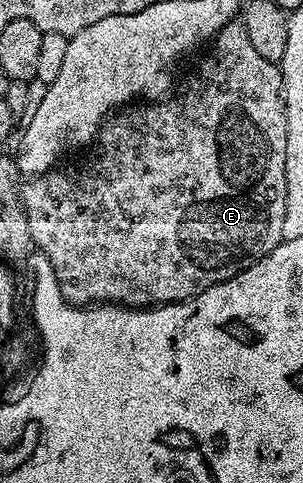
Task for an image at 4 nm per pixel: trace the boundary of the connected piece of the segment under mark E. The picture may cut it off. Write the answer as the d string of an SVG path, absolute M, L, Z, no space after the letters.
M238 18L229 20L213 37L210 46L210 53L199 62L194 77L187 82L186 89L178 97L175 95L165 102L142 102L137 106L127 106L113 113L103 123L92 148L94 157L86 172L69 176L66 172L51 170L43 176L27 179L21 185L22 209L28 218L30 243L48 258L60 290L70 304L117 304L132 309L179 304L181 300L192 300L204 290L230 280L237 272L250 268L282 243L286 213L286 101L282 90L282 69L278 64L268 62L268 58L260 58Z

